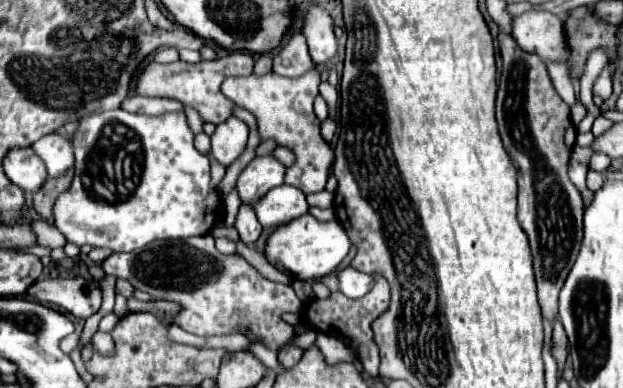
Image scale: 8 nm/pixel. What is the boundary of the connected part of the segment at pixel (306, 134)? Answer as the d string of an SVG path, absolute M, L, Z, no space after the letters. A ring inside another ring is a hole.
M318 68L308 70L298 78L268 74L250 74L246 78L226 78L222 82L222 94L236 106L250 110L258 122L260 140L274 140L278 146L286 146L294 152L296 160L286 168L284 184L300 188L304 194L322 192L334 164L334 152L320 134L320 120L314 114L312 102L318 96L320 72Z

